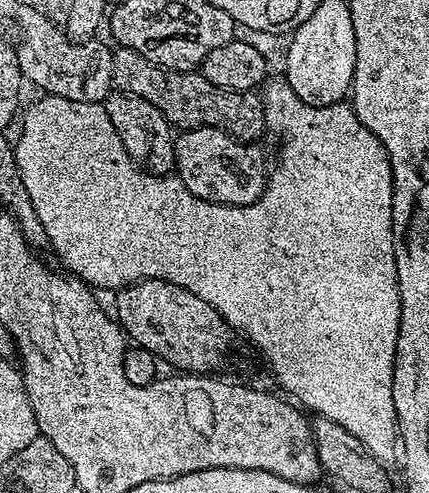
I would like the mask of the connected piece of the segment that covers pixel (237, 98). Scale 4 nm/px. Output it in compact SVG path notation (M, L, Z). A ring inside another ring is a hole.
M119 47L114 50L113 79L114 88L118 92L149 99L149 103L153 103L153 107L161 111L163 118L175 127L211 125L238 141L248 143L258 142L259 136L267 129L267 106L258 92L242 93L213 87L213 83L209 83L202 72L182 73L176 69L166 69L132 49Z

